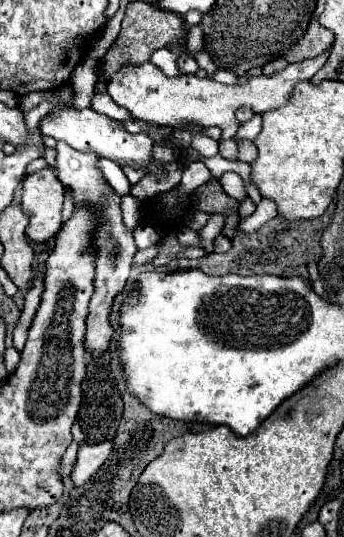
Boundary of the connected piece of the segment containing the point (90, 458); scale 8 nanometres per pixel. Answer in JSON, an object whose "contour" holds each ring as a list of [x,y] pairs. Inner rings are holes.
{"contour":[[[104,441],[98,445],[82,445],[80,453],[78,453],[78,461],[72,469],[72,481],[74,485],[84,485],[88,483],[96,471],[100,471],[100,467],[112,457],[114,453],[114,443],[112,441]]]}

